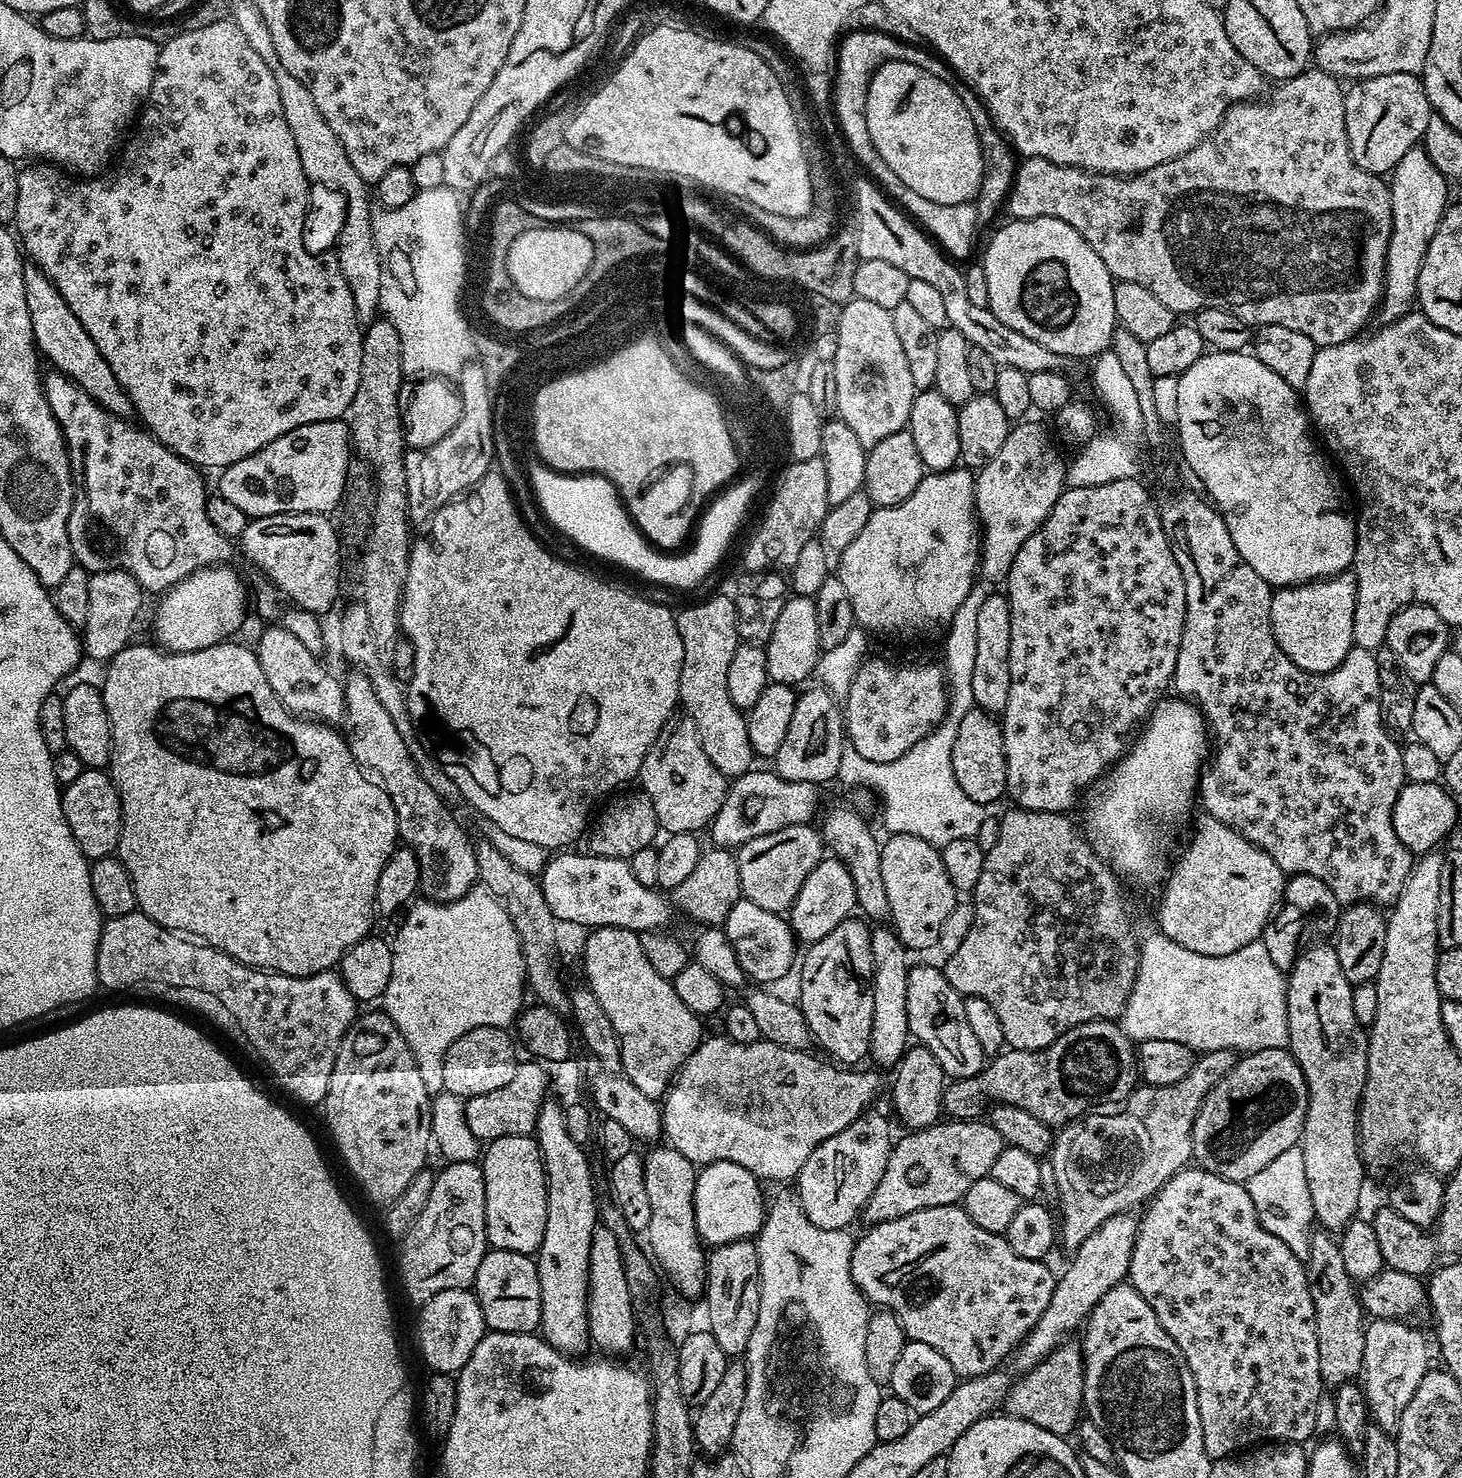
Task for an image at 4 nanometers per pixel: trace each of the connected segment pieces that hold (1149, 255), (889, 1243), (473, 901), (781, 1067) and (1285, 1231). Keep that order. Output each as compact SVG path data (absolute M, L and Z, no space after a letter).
M1315 66L1309 67L1303 72L1299 72L1294 78L1283 81L1279 85L1280 88L1273 94L1269 100L1261 99L1259 102L1241 102L1228 107L1221 117L1220 123L1216 128L1208 133L1203 140L1199 140L1197 144L1190 149L1189 152L1181 156L1166 160L1154 166L1145 172L1138 172L1135 176L1107 176L1105 172L1088 172L1085 168L1068 168L1065 164L1055 164L1046 158L1038 158L1030 156L1019 161L1016 169L1016 178L1012 182L1012 191L1009 192L1006 201L1006 212L1008 208L1008 216L1013 220L1033 220L1034 218L1058 218L1062 222L1066 222L1066 226L1074 226L1074 230L1078 230L1078 234L1082 234L1082 238L1086 238L1086 242L1090 246L1090 250L1094 250L1094 254L1098 254L1098 258L1102 258L1102 262L1106 262L1106 270L1110 270L1110 274L1117 281L1125 280L1126 282L1134 282L1138 286L1146 286L1146 290L1150 290L1150 294L1154 294L1154 298L1158 298L1161 302L1170 306L1170 310L1177 314L1195 314L1203 308L1221 308L1230 314L1234 314L1242 321L1243 324L1249 326L1259 326L1261 324L1277 324L1278 326L1286 326L1290 330L1298 330L1298 334L1306 334L1306 338L1310 338L1310 342L1314 342L1317 348L1325 348L1326 346L1334 346L1341 344L1347 340L1359 337L1360 332L1364 328L1364 323L1371 316L1377 315L1380 307L1380 297L1384 295L1384 267L1386 266L1386 250L1388 243L1392 237L1392 205L1390 203L1390 188L1387 183L1384 184L1379 175L1374 172L1362 170L1362 166L1358 166L1352 157L1350 150L1350 142L1346 134L1346 106L1344 105L1345 89L1340 88L1341 81L1335 76L1326 74L1321 68Z
M959 1203L947 1204L946 1206L934 1206L914 1210L914 1214L906 1214L902 1218L887 1220L881 1224L871 1225L864 1237L857 1239L852 1246L852 1277L860 1288L860 1293L872 1306L883 1306L887 1311L893 1312L902 1326L905 1337L908 1340L926 1342L926 1346L934 1346L950 1362L950 1366L956 1371L957 1377L971 1378L984 1376L987 1372L995 1372L1001 1367L1004 1359L1011 1357L1016 1349L1024 1343L1024 1339L1030 1334L1032 1327L1042 1318L1046 1306L1050 1306L1050 1298L1056 1289L1057 1277L1047 1268L1044 1260L1031 1260L1030 1258L1018 1258L1010 1250L1007 1239L1001 1233L982 1230L978 1222L966 1214Z
M476 886L473 887L471 892L466 893L462 898L451 900L449 904L438 904L435 900L427 898L421 899L421 901L421 904L413 903L403 913L403 916L405 915L404 921L401 922L400 929L396 932L396 940L391 941L394 970L390 970L390 982L386 982L386 990L382 997L382 1008L383 1011L388 1013L388 1016L394 1022L394 1026L402 1034L406 1046L410 1046L412 1057L418 1066L418 1075L422 1078L422 1086L426 1088L429 1094L435 1094L444 1091L442 1062L446 1058L446 1050L450 1050L452 1043L458 1038L462 1038L462 1034L466 1034L475 1028L507 1029L509 1027L508 1023L511 1020L513 1023L517 1019L518 1011L521 1009L520 999L526 996L526 981L524 978L524 963L522 962L522 946L518 942L518 930L514 930L514 922L510 922L510 914L491 892L483 887Z
M723 1034L701 1039L662 1097L663 1139L697 1166L734 1162L736 1168L750 1170L761 1182L795 1181L816 1147L869 1111L873 1107L872 1099L880 1092L879 1071L831 1068L810 1053L799 1048L783 1048L763 1038L752 1044L739 1044Z
M1300 1147L1282 1150L1270 1166L1262 1166L1246 1181L1246 1187L1260 1225L1274 1238L1282 1238L1299 1260L1307 1261L1316 1215L1310 1202L1310 1186L1306 1186L1306 1166L1302 1166Z

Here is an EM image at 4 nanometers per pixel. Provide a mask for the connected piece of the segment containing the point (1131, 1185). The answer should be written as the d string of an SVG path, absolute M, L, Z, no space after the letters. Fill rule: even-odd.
M1205 1055L1197 1059L1186 1078L1161 1088L1139 1086L1129 1094L1128 1101L1117 1112L1093 1111L1059 1129L1060 1136L1058 1132L1050 1149L1050 1159L1056 1183L1054 1192L1060 1195L1058 1240L1061 1245L1064 1243L1068 1254L1075 1253L1076 1248L1082 1246L1082 1242L1090 1238L1090 1234L1094 1234L1102 1222L1106 1222L1106 1218L1116 1216L1119 1212L1128 1212L1144 1194L1155 1193L1192 1160L1194 1118L1206 1094L1221 1075L1220 1060L1219 1055Z

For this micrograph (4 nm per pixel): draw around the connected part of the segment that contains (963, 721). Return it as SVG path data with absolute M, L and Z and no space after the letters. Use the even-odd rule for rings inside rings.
M973 710L955 721L952 737L952 773L962 786L962 794L974 802L991 806L999 796L1005 795L1006 758L1004 757L1004 730L991 715L983 710Z

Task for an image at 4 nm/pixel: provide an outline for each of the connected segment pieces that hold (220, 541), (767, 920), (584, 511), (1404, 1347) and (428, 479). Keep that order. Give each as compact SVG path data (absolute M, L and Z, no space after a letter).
M55 370L49 371L43 377L44 393L50 402L50 410L54 410L54 418L59 422L60 429L64 435L68 446L68 457L72 463L72 475L78 481L78 491L74 499L72 499L72 509L70 510L70 518L68 519L68 533L70 534L70 546L72 547L72 559L79 567L86 569L89 574L93 572L108 572L112 568L121 568L124 572L129 572L136 581L140 583L141 589L145 593L156 592L163 593L164 589L175 584L176 581L190 576L194 570L206 568L209 566L219 565L221 562L228 562L232 556L232 548L234 552L234 544L229 537L223 536L208 517L209 497L204 497L204 480L201 469L191 464L189 460L183 460L179 454L172 452L164 445L161 440L157 440L151 432L143 427L137 426L135 423L129 422L127 419L116 416L113 412L106 411L98 402L94 402L94 398L90 398L90 394L86 394L86 390L82 390L68 376L64 376L61 372Z
M741 898L724 919L722 927L749 981L760 986L772 986L791 968L793 971L798 960L798 941L792 933L791 923L781 913L762 910L762 906L754 906L754 902Z
M535 469L536 489L539 489L540 498L544 501L544 509L548 510L544 515L548 524L552 523L562 535L569 536L578 547L585 548L612 564L621 564L652 584L665 584L668 588L692 588L695 584L702 583L719 566L720 559L727 554L728 547L760 488L761 477L751 475L745 480L737 479L729 483L703 509L694 528L692 549L689 552L680 550L669 554L653 546L648 537L633 524L616 487L603 476L577 474L573 480L563 480L559 476L549 475L544 469Z
M1373 1319L1364 1331L1361 1373L1368 1413L1375 1427L1391 1434L1399 1427L1401 1415L1430 1368L1426 1340L1412 1326L1400 1320Z
M470 370L466 374L460 397L464 403L464 416L458 418L458 426L454 426L454 430L450 430L450 434L446 434L442 442L434 442L434 446L429 448L413 448L404 453L408 515L413 521L431 521L434 513L449 500L455 500L461 494L475 489L493 467L494 445L490 407L494 401L494 390L485 379L484 371Z

